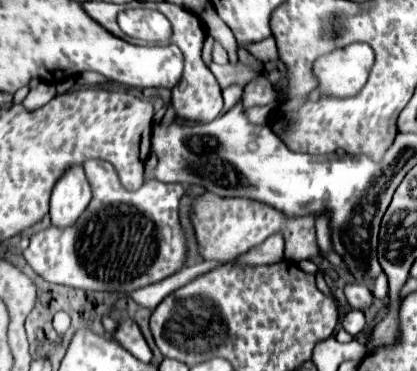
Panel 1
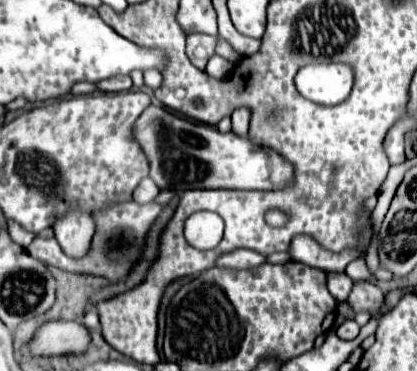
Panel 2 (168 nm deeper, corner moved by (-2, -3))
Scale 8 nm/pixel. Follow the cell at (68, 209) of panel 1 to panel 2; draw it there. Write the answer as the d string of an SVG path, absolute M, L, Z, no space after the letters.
M70 208L54 222L54 236L68 256L84 256L94 234L94 220L82 208Z

